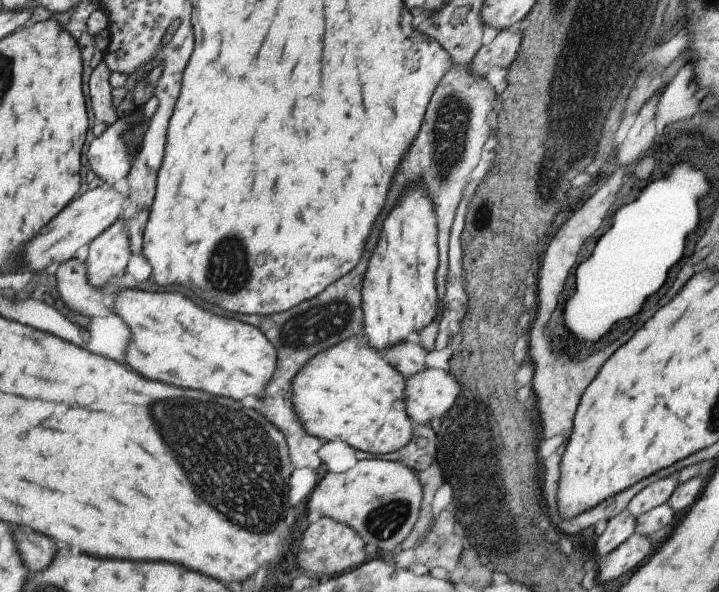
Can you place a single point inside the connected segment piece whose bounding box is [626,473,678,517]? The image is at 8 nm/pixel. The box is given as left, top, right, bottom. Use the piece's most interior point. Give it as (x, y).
(654, 495)

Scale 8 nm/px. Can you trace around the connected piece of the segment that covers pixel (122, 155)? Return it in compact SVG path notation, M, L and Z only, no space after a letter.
M131 116L118 118L108 126L106 132L92 141L86 154L91 176L102 178L110 186L122 178L127 178L134 154L139 148L138 146L134 151L130 151L123 141L123 134L132 127Z

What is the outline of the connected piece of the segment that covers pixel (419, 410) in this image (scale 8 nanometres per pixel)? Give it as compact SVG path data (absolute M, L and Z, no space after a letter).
M428 367L415 375L405 378L405 411L414 423L428 425L433 418L440 418L457 402L460 394L460 380L442 369Z

